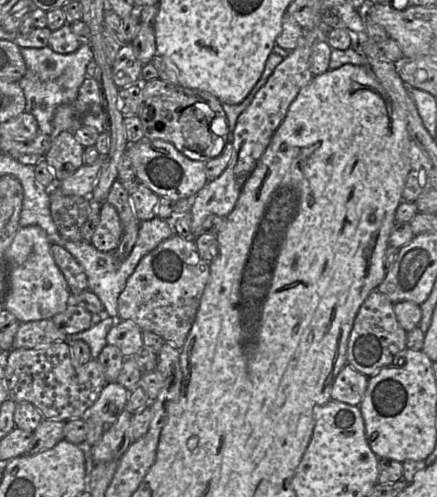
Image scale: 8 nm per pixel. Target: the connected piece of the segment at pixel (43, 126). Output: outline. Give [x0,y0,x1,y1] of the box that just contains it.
[19,44,94,134]

